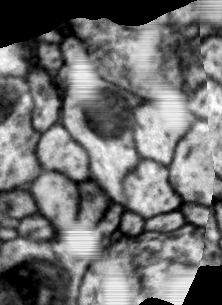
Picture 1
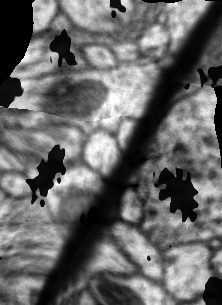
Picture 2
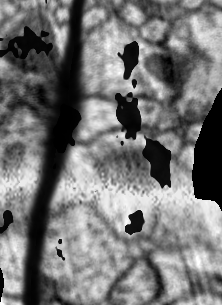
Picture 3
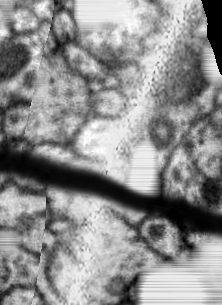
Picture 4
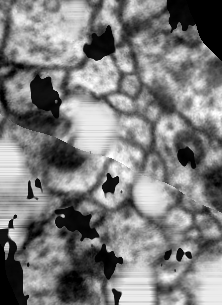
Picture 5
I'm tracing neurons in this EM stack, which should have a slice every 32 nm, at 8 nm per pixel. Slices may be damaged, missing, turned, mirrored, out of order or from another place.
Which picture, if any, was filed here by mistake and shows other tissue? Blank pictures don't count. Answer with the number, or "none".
none

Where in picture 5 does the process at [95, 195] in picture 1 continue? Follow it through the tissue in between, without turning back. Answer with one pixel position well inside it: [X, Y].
[134, 127]

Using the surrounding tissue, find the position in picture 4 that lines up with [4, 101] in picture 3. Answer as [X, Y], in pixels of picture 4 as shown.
[197, 142]

